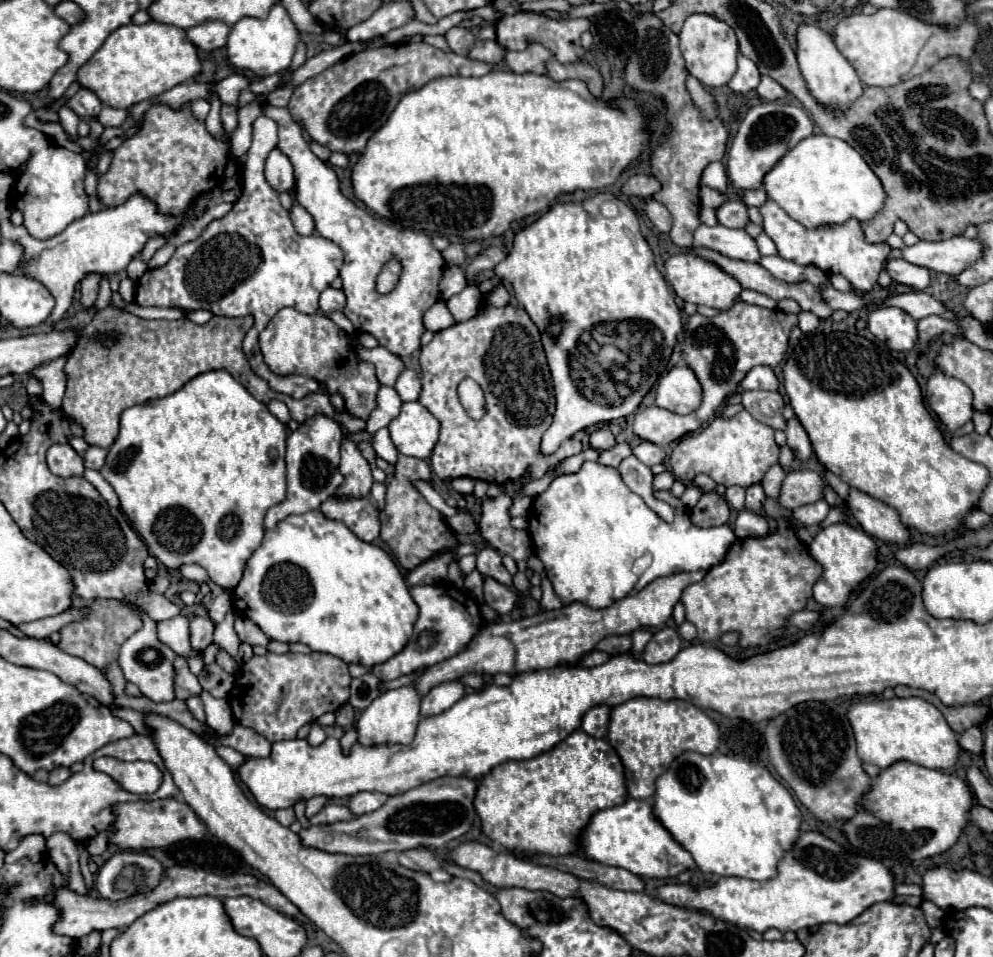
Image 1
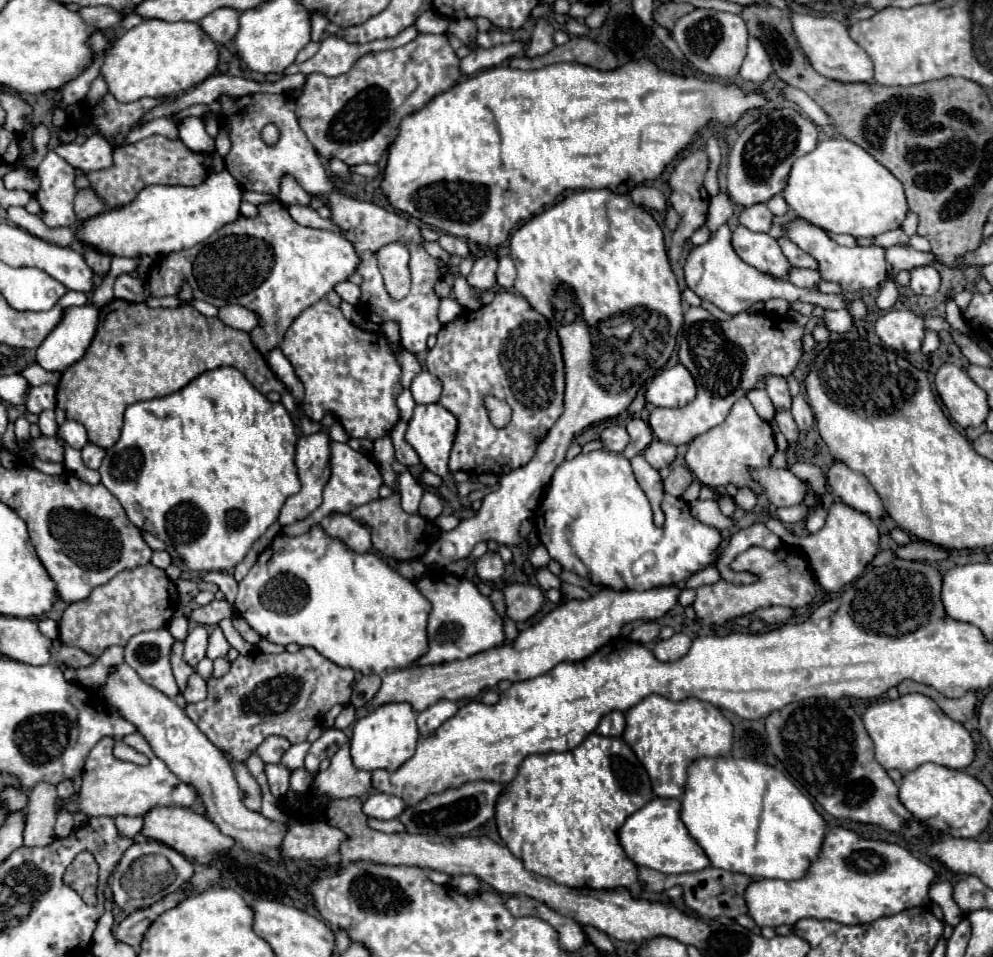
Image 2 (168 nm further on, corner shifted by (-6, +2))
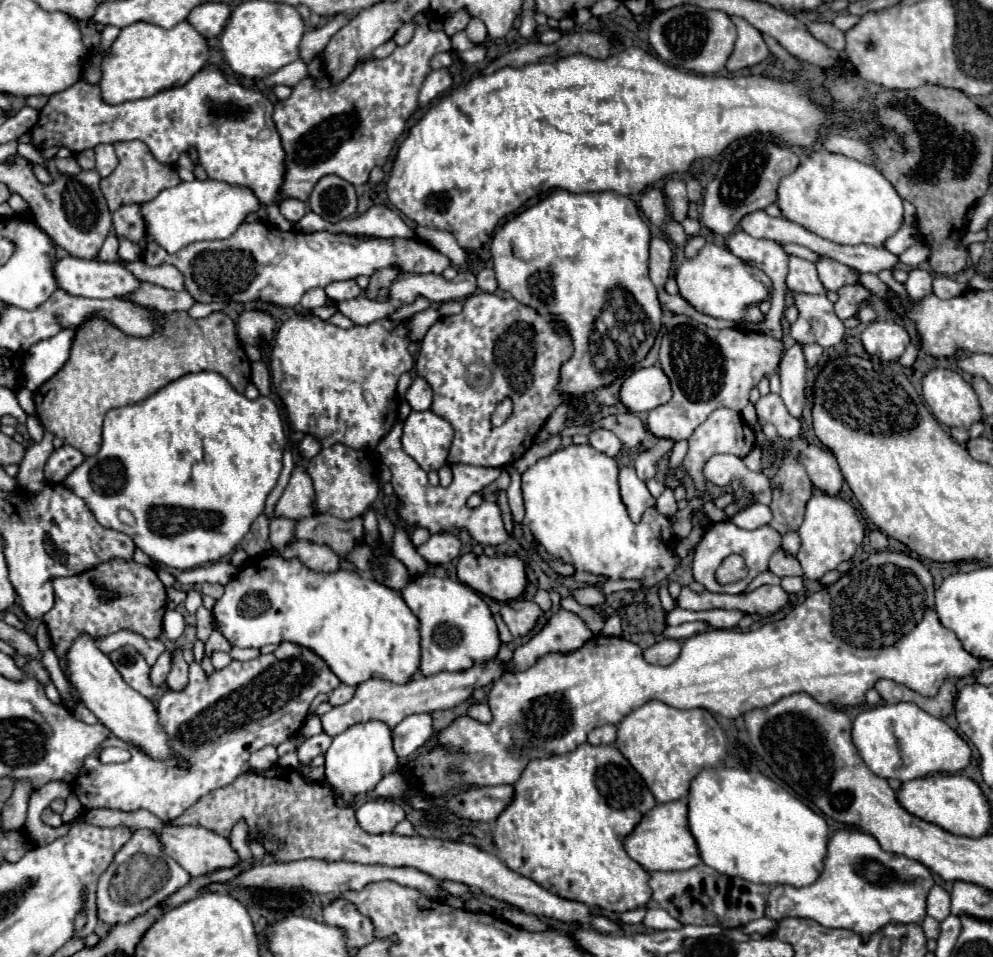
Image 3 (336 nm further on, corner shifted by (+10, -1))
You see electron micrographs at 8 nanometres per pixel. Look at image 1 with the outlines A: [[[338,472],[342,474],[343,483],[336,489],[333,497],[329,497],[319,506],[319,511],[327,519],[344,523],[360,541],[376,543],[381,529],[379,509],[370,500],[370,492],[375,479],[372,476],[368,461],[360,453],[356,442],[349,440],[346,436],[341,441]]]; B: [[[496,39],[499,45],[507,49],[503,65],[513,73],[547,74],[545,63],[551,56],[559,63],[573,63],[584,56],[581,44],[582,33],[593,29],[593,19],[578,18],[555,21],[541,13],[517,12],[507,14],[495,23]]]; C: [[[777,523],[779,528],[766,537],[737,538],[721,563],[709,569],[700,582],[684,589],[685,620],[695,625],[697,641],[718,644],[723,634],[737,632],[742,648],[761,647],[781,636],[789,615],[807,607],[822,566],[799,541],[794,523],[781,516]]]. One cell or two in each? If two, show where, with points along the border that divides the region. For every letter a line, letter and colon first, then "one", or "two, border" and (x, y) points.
A: two, border (333, 497), (367, 497), (369, 499)
B: two, border (507, 50), (521, 50), (534, 41), (540, 42), (553, 55)
C: one

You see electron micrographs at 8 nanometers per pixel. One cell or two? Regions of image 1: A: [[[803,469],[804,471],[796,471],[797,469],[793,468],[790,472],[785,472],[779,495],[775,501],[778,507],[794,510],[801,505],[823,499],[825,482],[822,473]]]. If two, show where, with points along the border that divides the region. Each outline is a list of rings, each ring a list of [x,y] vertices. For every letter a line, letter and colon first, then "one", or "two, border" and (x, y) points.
A: one

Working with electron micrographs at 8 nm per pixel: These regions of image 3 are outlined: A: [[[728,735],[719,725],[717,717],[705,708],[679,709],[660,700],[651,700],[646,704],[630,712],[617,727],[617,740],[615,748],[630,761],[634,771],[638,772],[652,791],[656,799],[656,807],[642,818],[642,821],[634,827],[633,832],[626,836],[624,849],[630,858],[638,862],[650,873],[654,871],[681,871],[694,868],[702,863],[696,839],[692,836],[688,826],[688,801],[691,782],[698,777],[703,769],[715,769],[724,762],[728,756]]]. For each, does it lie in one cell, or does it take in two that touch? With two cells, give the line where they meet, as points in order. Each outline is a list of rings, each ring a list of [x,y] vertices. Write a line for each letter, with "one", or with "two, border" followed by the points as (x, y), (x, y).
A: two, border (686, 799), (681, 798), (674, 801), (656, 803)

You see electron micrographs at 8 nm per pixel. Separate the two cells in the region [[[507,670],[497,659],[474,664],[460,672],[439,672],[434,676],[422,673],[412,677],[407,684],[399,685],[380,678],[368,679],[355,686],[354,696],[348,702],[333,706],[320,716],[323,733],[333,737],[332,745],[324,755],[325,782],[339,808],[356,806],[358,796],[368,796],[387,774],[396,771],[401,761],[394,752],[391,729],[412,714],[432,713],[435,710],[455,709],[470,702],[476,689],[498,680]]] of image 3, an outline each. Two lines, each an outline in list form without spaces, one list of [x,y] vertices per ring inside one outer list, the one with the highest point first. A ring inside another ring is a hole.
[[[497,659],[491,662],[474,664],[468,670],[460,672],[439,672],[434,676],[423,676],[422,673],[412,677],[407,684],[399,685],[382,680],[380,678],[368,679],[359,686],[355,686],[354,696],[348,702],[333,706],[330,711],[320,716],[323,733],[328,736],[336,736],[346,728],[356,724],[365,724],[371,720],[378,720],[388,725],[388,728],[395,728],[399,722],[412,714],[432,713],[435,710],[455,709],[457,706],[470,702],[471,696],[476,689],[483,689],[487,684],[498,680],[507,670],[506,665]]]
[[[371,720],[356,724],[333,736],[332,745],[324,755],[325,782],[339,808],[356,806],[358,796],[368,796],[387,774],[396,771],[401,761],[394,752],[391,729],[384,722]]]

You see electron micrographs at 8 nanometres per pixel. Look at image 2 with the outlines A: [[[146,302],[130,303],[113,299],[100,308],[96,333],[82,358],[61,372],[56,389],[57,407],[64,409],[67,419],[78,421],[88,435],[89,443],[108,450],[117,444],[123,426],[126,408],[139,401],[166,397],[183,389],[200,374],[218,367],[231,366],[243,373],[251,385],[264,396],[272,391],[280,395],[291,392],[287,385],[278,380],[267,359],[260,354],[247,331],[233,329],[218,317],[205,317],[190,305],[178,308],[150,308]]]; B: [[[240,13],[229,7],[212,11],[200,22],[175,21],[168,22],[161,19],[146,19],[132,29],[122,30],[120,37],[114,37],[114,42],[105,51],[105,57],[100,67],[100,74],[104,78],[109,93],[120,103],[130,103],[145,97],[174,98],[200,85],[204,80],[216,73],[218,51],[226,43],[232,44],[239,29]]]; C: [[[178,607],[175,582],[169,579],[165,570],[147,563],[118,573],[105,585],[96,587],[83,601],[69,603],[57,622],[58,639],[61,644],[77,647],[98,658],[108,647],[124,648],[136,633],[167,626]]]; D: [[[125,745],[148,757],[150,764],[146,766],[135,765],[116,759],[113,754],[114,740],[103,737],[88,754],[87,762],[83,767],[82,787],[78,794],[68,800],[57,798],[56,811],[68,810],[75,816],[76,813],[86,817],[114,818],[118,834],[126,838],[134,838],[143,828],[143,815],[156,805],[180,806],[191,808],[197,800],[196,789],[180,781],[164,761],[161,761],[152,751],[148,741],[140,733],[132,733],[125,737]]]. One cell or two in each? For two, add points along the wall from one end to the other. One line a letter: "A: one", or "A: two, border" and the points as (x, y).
A: one
B: two, border (199, 22), (199, 27), (220, 47)
C: one
D: two, border (142, 816), (120, 814), (114, 818)

